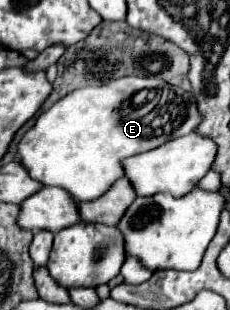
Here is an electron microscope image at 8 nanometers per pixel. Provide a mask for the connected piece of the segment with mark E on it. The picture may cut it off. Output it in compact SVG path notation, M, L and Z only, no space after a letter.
M130 75L98 87L82 87L62 97L36 119L36 125L20 141L18 153L28 173L42 185L62 187L76 201L94 201L124 175L122 159L156 149L166 141L188 135L190 131L196 131L196 125L200 125L200 111L196 109L196 99L192 97L192 93L166 83L158 75Z

